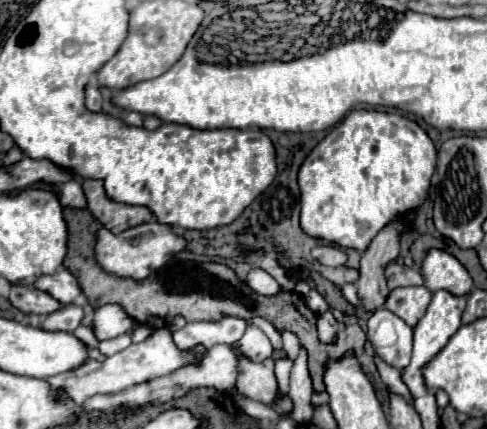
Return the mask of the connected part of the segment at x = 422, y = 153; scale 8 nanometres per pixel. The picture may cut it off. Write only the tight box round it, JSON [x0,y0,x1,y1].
[298,111,434,253]

